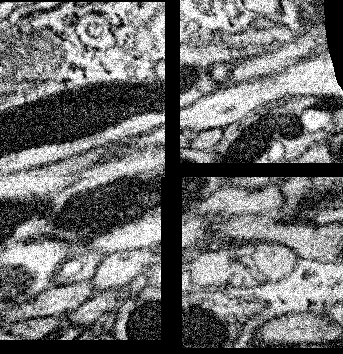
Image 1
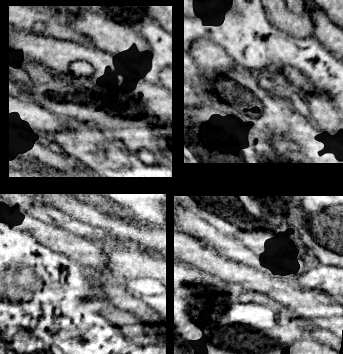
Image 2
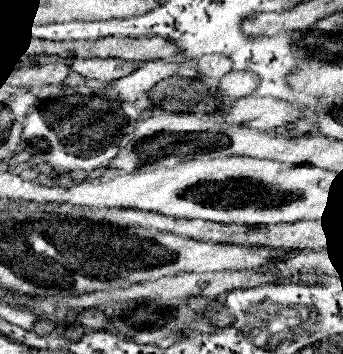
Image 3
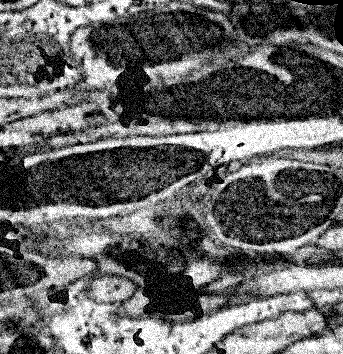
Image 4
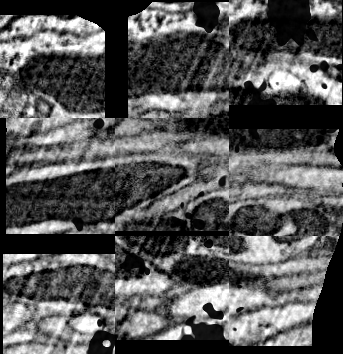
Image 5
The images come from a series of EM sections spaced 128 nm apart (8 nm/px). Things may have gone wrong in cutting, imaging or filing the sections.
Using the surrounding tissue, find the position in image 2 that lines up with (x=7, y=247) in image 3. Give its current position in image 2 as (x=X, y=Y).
(x=285, y=334)

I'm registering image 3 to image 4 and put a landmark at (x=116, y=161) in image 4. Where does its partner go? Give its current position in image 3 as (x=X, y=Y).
(x=222, y=205)

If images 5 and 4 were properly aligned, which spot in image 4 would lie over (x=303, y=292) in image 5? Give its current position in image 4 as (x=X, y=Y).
(x=325, y=276)

